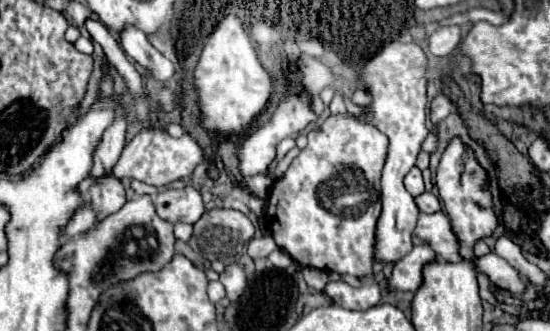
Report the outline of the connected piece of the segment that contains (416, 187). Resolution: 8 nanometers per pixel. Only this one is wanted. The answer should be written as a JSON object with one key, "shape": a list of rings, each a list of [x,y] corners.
{"shape":[[[413,167],[413,169],[405,175],[405,189],[407,189],[413,197],[417,197],[417,195],[421,195],[421,193],[425,191],[425,187],[423,187],[423,177],[421,177],[421,171],[419,171],[417,167]]]}

